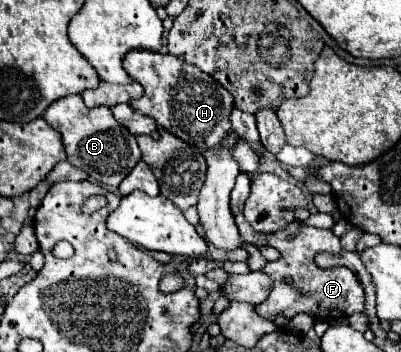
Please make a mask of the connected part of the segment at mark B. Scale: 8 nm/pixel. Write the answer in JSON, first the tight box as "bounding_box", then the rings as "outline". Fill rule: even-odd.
{"bounding_box":[42,95,140,187],"outline":[[[68,95],[64,99],[54,101],[44,111],[42,117],[48,121],[52,129],[56,129],[62,135],[68,161],[74,167],[88,171],[90,181],[118,187],[120,181],[140,161],[140,149],[138,149],[136,137],[114,119],[108,107],[96,107],[96,109],[86,107],[82,101],[82,95]]]}

